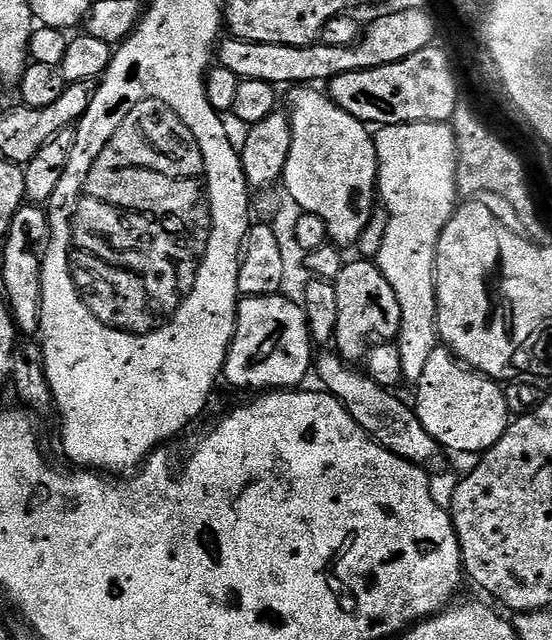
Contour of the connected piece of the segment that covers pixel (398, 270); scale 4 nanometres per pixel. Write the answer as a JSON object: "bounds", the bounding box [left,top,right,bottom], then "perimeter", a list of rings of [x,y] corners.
{"bounds":[375,123,459,385],"perimeter":[[[400,123],[394,127],[381,127],[378,132],[375,135],[377,147],[377,190],[380,202],[385,202],[383,210],[389,215],[389,220],[387,221],[387,231],[383,237],[383,245],[379,249],[375,262],[377,268],[383,273],[383,277],[387,277],[391,289],[395,289],[395,297],[399,297],[399,313],[401,314],[399,346],[403,363],[401,378],[406,384],[415,385],[419,381],[419,377],[423,377],[423,369],[427,366],[431,353],[439,346],[437,338],[437,284],[435,282],[437,242],[441,236],[441,230],[445,228],[447,221],[453,216],[454,210],[459,203],[459,192],[457,189],[457,142],[453,136],[452,126],[449,123]]]}

